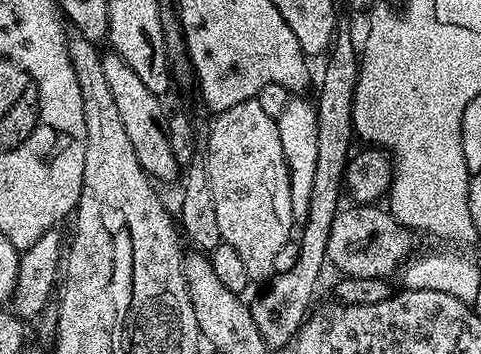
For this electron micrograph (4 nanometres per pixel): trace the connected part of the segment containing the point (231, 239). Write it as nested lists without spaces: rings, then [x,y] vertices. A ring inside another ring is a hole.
[[[255,99],[230,107],[225,113],[215,114],[212,130],[208,133],[208,153],[203,154],[210,191],[214,195],[214,211],[218,215],[218,231],[223,244],[234,247],[246,267],[249,282],[264,283],[276,273],[274,259],[278,250],[286,247],[293,236],[294,218],[290,203],[290,175],[282,151],[282,139],[278,139],[276,118],[266,115]]]

